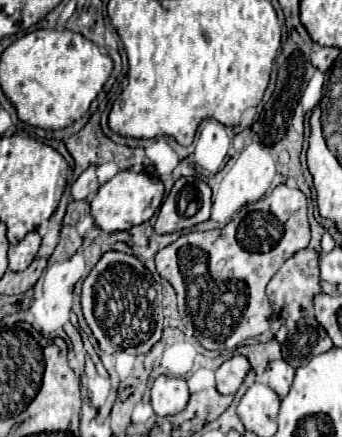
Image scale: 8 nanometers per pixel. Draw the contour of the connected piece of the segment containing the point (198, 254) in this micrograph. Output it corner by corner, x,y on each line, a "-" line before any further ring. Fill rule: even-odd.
278,185
264,199
240,209
226,227
186,233
156,253
156,269
176,289
180,317
192,323
194,337
204,349
232,351
244,339
268,331
272,309
266,297
266,285
288,257
308,247
307,208
306,195
300,189
-
234,297
244,297
244,311
238,325
230,331

